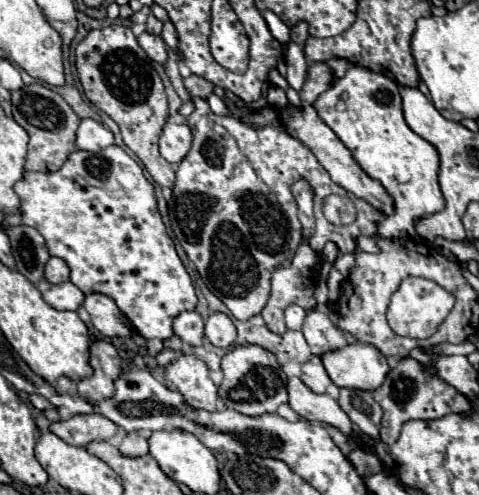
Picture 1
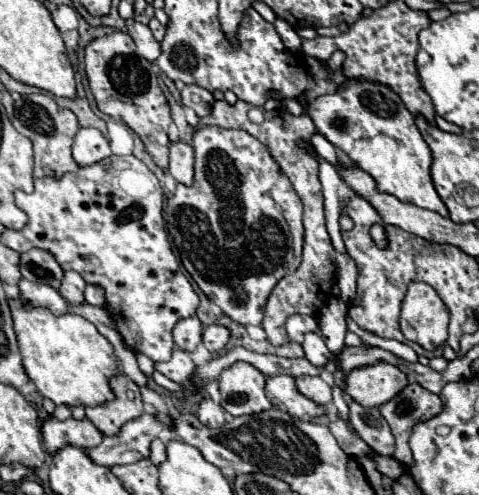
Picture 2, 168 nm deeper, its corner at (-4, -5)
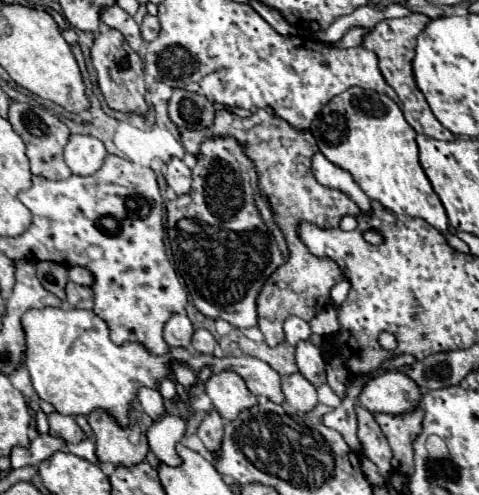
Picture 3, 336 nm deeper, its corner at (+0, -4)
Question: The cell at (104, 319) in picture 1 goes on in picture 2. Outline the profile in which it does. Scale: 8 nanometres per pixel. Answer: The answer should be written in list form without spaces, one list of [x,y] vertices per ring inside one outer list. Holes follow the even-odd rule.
[[[88,284],[84,290],[84,302],[98,306],[98,308],[106,308],[106,300],[104,300],[104,290],[100,286],[92,286]]]

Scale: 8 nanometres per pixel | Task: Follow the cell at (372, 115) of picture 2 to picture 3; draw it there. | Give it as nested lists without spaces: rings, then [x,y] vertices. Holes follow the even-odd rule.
[[[350,87],[342,91],[340,95],[332,97],[316,115],[310,127],[312,135],[316,137],[318,151],[340,169],[348,171],[354,179],[354,183],[372,199],[390,209],[396,215],[410,215],[420,217],[428,221],[432,227],[436,227],[440,233],[448,231],[448,217],[444,211],[444,205],[440,203],[438,195],[432,191],[432,185],[428,177],[424,175],[424,169],[418,161],[418,145],[416,145],[416,131],[406,123],[400,107],[386,95],[376,91],[366,91],[360,87]]]

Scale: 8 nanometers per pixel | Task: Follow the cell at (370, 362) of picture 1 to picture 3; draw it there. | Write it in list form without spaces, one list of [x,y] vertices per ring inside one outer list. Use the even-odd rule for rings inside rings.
[[[386,371],[384,375],[370,379],[360,393],[360,405],[372,413],[406,415],[420,407],[420,387],[404,373]]]

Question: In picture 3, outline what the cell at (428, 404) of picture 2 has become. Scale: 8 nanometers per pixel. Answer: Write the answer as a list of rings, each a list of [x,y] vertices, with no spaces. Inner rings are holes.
[[[416,409],[408,415],[374,413],[374,419],[380,425],[382,435],[386,437],[386,441],[394,453],[392,469],[404,477],[410,477],[414,471],[412,441],[422,431],[422,411]]]

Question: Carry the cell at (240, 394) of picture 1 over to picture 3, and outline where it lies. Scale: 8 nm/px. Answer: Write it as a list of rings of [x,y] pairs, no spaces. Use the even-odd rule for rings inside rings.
[[[232,371],[212,375],[206,381],[204,391],[212,399],[214,409],[228,421],[236,419],[242,409],[250,409],[256,405],[256,397],[250,395],[248,387],[244,387],[244,379],[240,379],[240,375]]]

